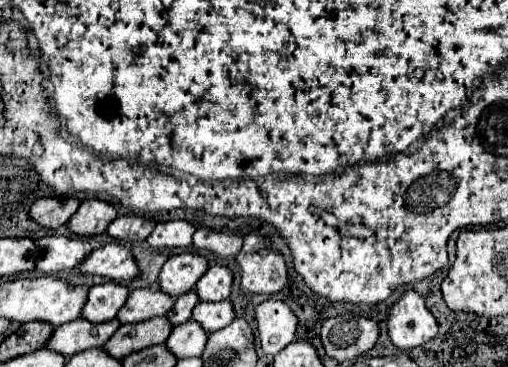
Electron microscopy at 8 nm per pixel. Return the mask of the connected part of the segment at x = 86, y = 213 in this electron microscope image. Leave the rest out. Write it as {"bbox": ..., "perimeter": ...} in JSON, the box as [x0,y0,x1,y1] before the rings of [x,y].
{"bbox":[68,198,116,236],"perimeter":[[[90,198],[80,204],[76,214],[70,218],[68,228],[78,236],[94,236],[102,234],[116,216],[116,208],[110,202]]]}

